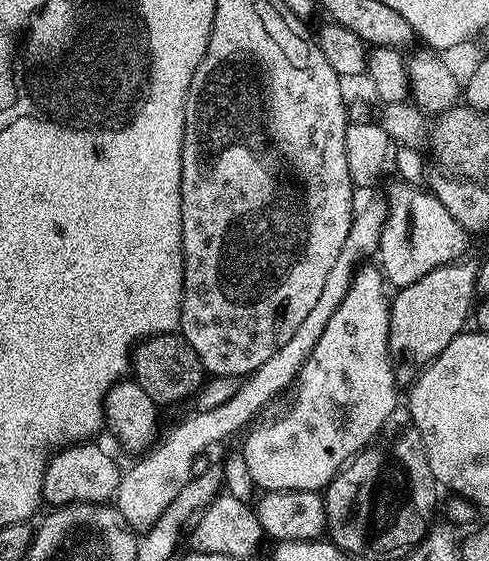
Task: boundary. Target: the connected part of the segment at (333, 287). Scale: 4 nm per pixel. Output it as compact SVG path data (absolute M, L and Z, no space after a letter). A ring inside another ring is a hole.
M385 202L370 203L367 207L359 206L355 210L354 220L348 229L348 241L344 241L344 249L340 249L340 257L336 257L336 265L332 265L332 273L328 273L328 278L324 280L320 301L316 301L316 306L308 312L308 317L300 321L296 333L288 337L288 341L284 341L284 345L280 345L280 349L276 349L276 353L272 353L272 357L268 357L268 361L264 361L260 369L256 369L251 375L241 380L236 393L224 405L219 405L208 412L193 410L167 435L165 432L154 446L139 458L143 458L139 463L134 463L121 472L116 506L118 512L124 517L127 527L149 529L153 526L175 500L180 489L188 485L191 476L194 475L194 463L197 459L203 458L209 447L232 438L257 415L261 407L266 406L286 386L289 388L297 380L304 361L308 361L316 341L320 341L320 333L324 333L324 325L328 325L328 321L332 321L332 313L340 309L340 301L344 301L354 280L355 271L365 260L362 258L372 254L373 251L375 254L379 250L387 210Z

